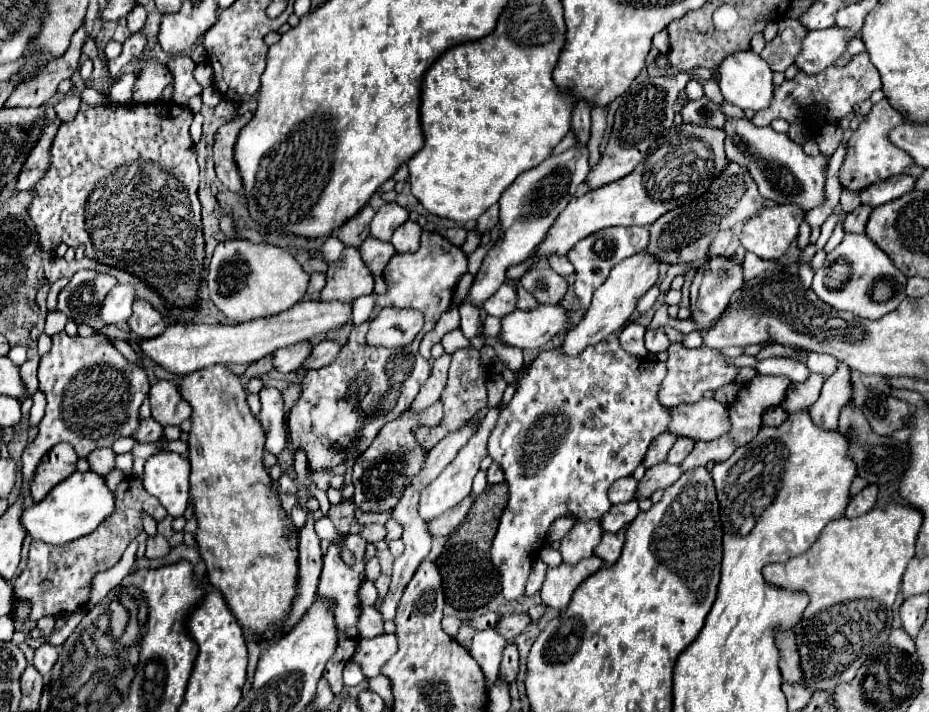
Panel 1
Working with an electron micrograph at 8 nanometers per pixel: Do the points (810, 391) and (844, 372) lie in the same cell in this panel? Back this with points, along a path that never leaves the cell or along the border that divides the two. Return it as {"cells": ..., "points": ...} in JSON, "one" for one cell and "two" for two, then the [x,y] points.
{"cells":"two","points":[[809,411],[810,407],[812,407],[812,405],[814,405],[814,403],[816,403],[816,401],[820,398],[820,393],[825,378]]}

